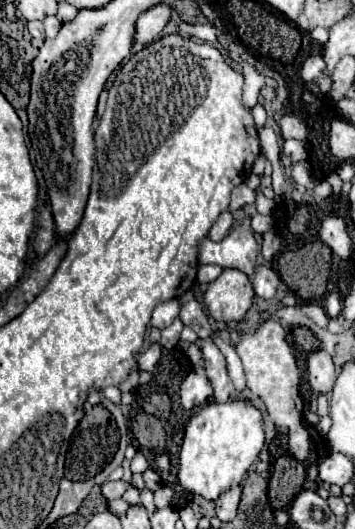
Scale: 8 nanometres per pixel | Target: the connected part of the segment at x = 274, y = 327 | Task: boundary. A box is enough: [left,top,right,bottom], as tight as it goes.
[236,319,310,461]

